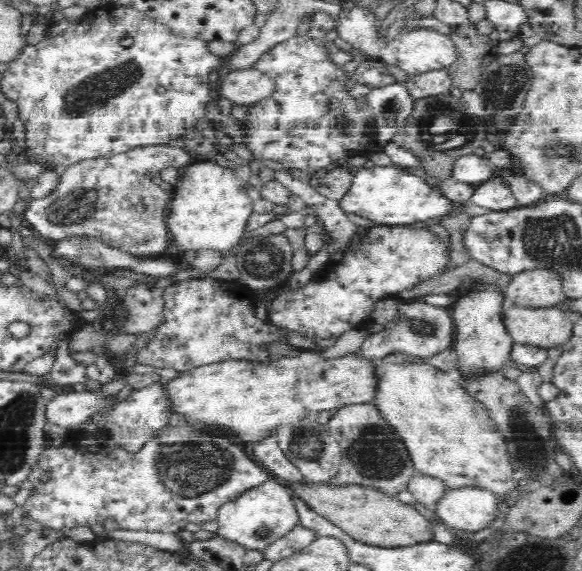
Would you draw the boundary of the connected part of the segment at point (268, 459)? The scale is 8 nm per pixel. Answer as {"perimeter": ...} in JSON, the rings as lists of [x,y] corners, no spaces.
{"perimeter":[[[275,433],[252,443],[249,448],[252,456],[263,464],[274,478],[283,483],[300,484],[300,486],[311,486],[315,483],[305,478],[303,473],[285,456]]]}

